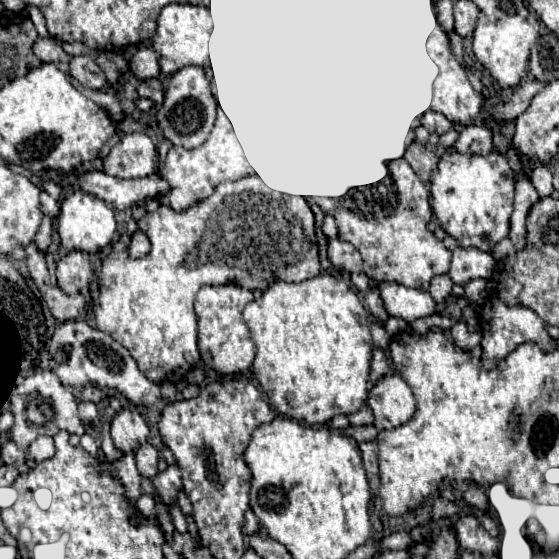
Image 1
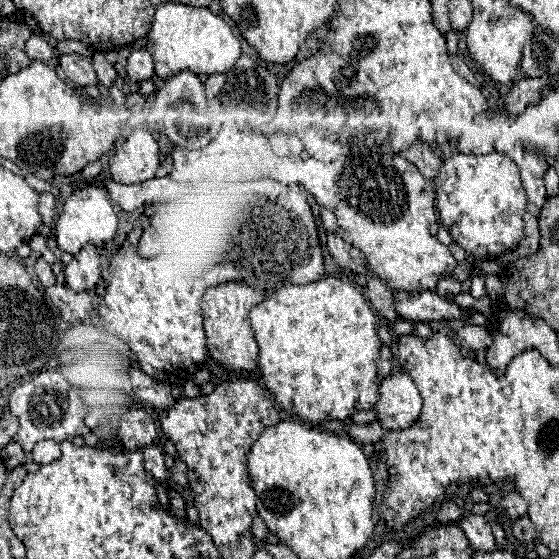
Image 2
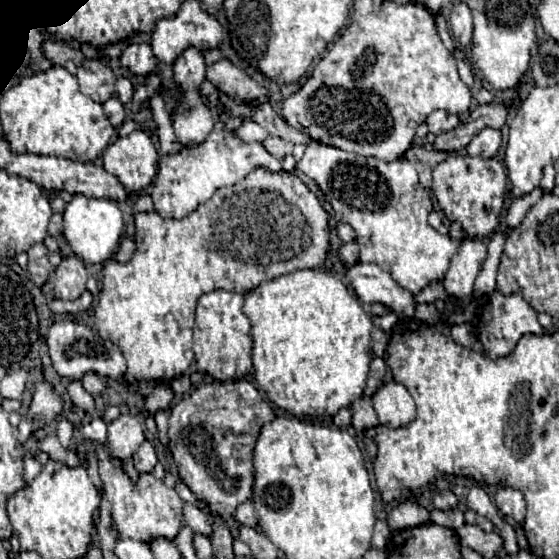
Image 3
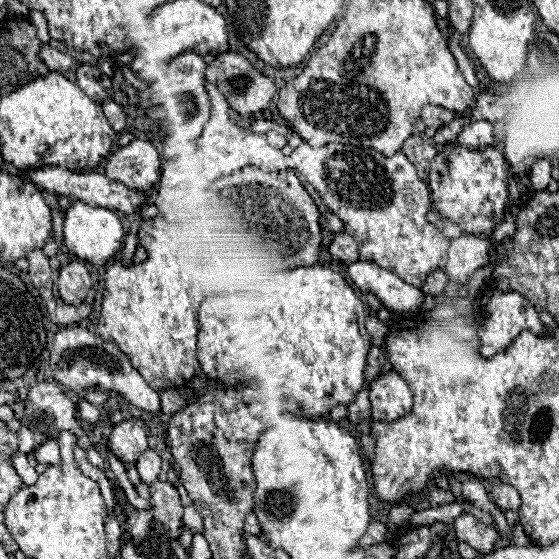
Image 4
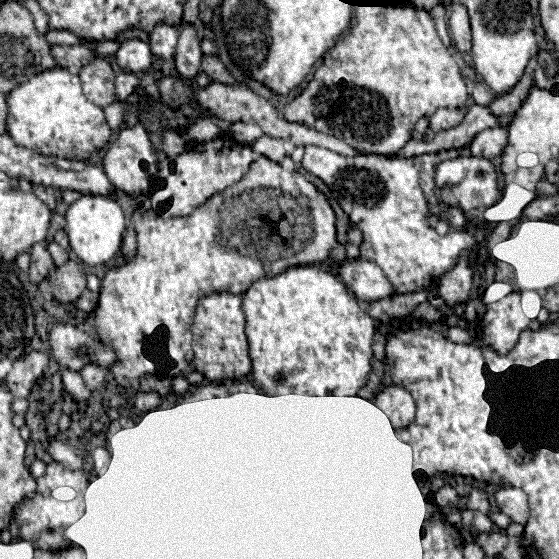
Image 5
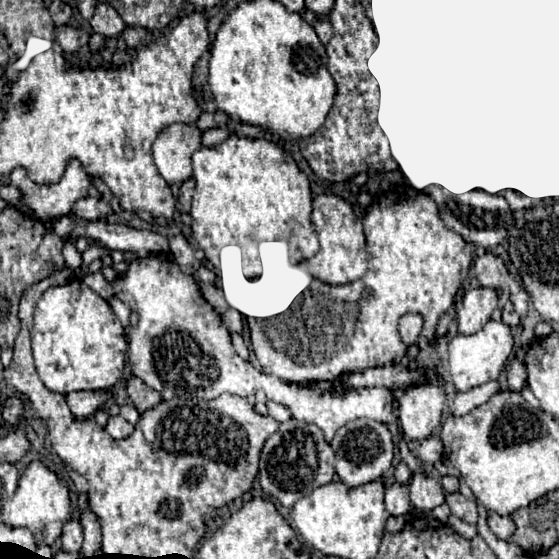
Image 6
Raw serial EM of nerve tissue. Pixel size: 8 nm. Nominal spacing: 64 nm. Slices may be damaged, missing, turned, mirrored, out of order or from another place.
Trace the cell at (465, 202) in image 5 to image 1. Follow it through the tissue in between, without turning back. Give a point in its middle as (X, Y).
(473, 196)

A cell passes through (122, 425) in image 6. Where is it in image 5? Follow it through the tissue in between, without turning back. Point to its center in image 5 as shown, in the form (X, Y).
(445, 118)

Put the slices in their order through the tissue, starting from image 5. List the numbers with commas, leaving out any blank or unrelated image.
5, 3, 4, 1, 2, 6

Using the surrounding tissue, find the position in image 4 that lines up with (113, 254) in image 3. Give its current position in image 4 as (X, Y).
(116, 261)

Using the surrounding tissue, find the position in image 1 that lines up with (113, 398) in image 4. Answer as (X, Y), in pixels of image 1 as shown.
(110, 391)

